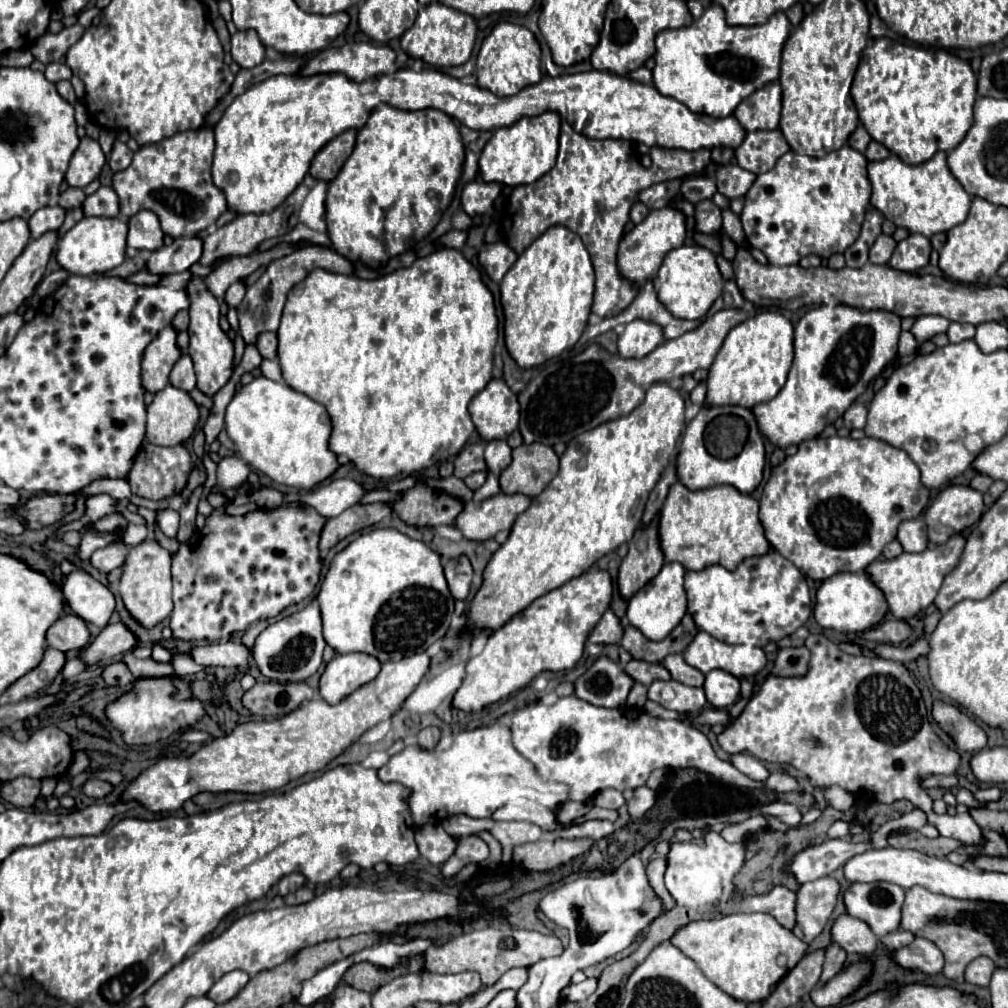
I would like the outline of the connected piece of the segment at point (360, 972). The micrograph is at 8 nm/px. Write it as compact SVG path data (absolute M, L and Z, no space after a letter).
M361 962L361 964L355 964L347 970L345 982L357 990L373 992L397 976L399 976L399 970L385 970L385 968L369 964L369 962Z

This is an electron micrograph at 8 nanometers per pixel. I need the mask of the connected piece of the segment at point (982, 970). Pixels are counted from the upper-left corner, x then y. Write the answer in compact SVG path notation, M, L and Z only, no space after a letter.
M981 956L981 958L973 960L973 962L967 966L967 970L965 970L965 982L975 984L975 986L981 986L981 988L987 988L993 970L995 970L993 962L991 962L989 958Z

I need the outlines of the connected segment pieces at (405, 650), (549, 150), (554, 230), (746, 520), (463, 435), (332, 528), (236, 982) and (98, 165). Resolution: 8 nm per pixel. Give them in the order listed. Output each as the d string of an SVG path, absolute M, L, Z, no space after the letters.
M377 528L357 536L345 550L337 552L317 594L323 618L323 638L339 654L365 652L379 662L401 660L405 656L425 652L439 640L453 618L453 596L435 554L425 542L411 540L395 528Z
M545 112L533 118L521 118L509 128L493 132L479 158L479 174L485 182L499 182L505 186L533 184L537 178L553 168L559 146L561 118L557 112Z
M551 226L509 268L501 280L505 346L519 368L531 368L571 348L587 326L595 272L581 238L565 226Z
M681 482L673 484L661 508L659 522L659 540L665 562L679 562L687 570L701 570L711 564L735 570L745 558L767 554L771 546L757 512L759 502L733 486L713 486L691 492Z
M451 248L437 250L425 258L415 260L409 268L399 268L387 276L381 276L377 280L363 280L357 276L343 276L343 274L331 274L321 268L313 270L297 290L291 290L283 308L281 326L277 330L279 346L277 346L277 360L281 364L283 380L297 392L309 396L311 400L323 404L331 416L331 438L329 438L329 450L333 454L347 456L355 468L371 478L393 478L393 476L409 476L413 472L421 472L437 462L449 460L451 456L459 454L465 446L467 438L475 430L471 416L469 416L469 402L471 398L481 392L487 382L491 380L491 368L493 368L493 348L497 344L497 316L495 316L495 304L493 296L487 290L487 286L481 282L477 268L459 252Z
M355 504L349 510L345 510L343 514L339 514L337 518L329 518L321 530L321 542L319 542L319 550L327 550L333 548L339 540L347 538L349 534L363 530L367 526L377 524L381 518L391 516L391 506L389 504Z
M233 970L233 972L221 976L221 978L213 984L213 988L209 990L207 998L211 998L211 1000L217 1002L217 1004L227 1002L227 1000L231 1000L247 982L249 982L249 974L245 974L243 970Z
M85 136L85 138L81 138L79 148L71 156L65 180L69 182L69 186L85 188L91 180L95 180L99 176L103 164L105 164L105 154L103 154L99 142Z

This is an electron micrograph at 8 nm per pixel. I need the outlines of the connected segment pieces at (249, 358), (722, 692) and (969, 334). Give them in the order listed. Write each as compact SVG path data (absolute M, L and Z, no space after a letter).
M247 344L247 346L245 346L245 354L243 354L243 358L241 358L241 364L235 368L235 374L241 376L241 374L245 374L245 372L251 372L253 368L259 368L261 360L263 360L263 358L261 358L259 350L257 350L253 344Z
M711 670L705 674L703 690L709 704L715 708L729 708L740 697L740 680L725 670Z
M953 322L947 330L947 338L949 342L963 342L963 340L969 340L975 336L975 326L973 324L959 324L959 322Z

